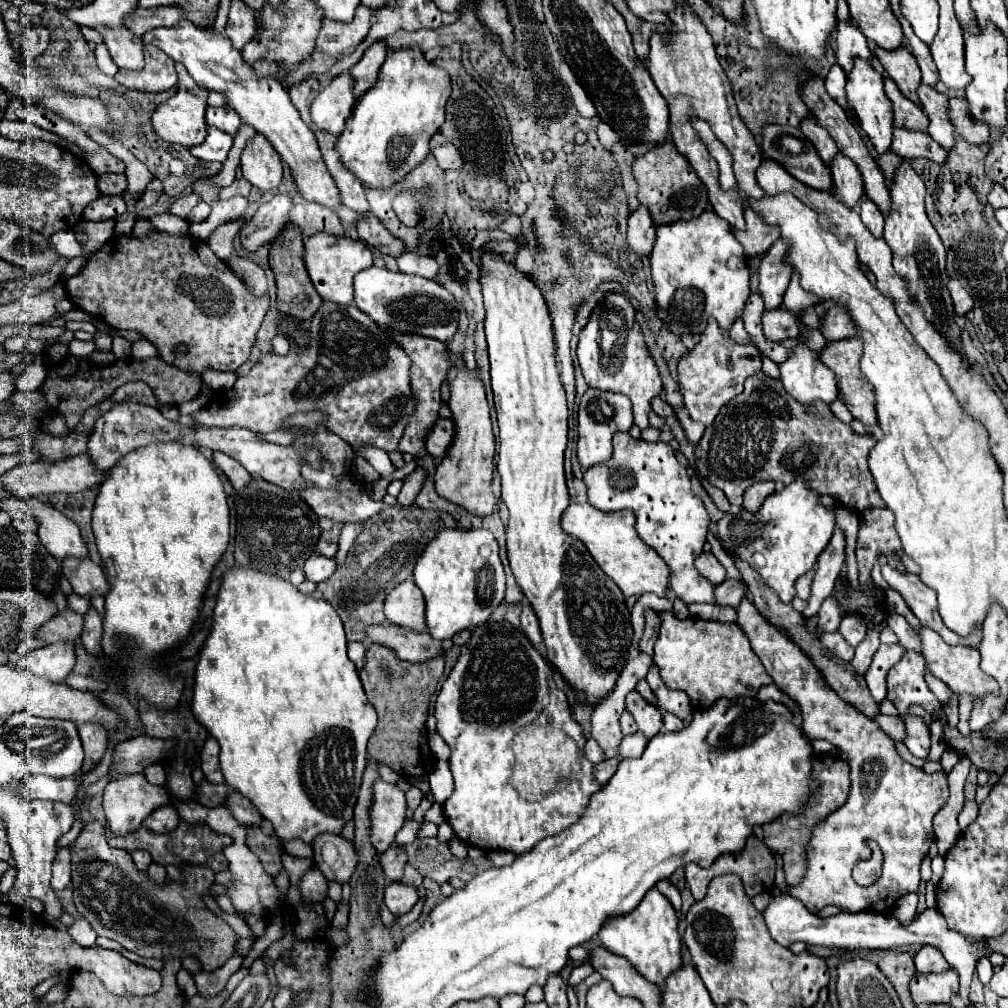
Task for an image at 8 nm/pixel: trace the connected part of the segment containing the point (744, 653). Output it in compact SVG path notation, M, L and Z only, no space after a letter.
M657 611L657 615L661 625L653 661L659 665L667 687L685 691L693 709L709 709L721 697L755 697L761 685L773 683L737 623L703 621L697 617L677 619L671 611Z

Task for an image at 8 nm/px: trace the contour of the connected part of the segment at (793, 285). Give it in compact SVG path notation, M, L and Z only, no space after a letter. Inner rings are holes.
M797 275L791 277L789 289L787 289L785 299L783 299L783 305L787 307L789 313L795 313L795 317L801 317L801 313L805 313L807 307L815 307L815 305L821 303L821 301L823 301L823 299L817 299L817 295L809 295L809 291L805 291L805 289L799 285Z

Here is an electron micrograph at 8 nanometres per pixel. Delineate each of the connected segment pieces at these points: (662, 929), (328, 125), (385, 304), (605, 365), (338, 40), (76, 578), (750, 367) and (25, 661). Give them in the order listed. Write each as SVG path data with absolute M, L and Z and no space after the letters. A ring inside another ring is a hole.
M651 889L641 901L641 907L637 907L637 911L629 911L625 919L609 919L609 923L605 923L605 927L601 927L601 931L597 933L597 939L605 949L629 959L645 979L659 987L671 973L681 967L681 937L677 931L677 913L665 899L665 895L661 895L657 889Z
M341 73L313 99L311 103L313 123L323 131L339 135L345 127L347 117L353 111L353 105L355 105L353 77L351 73Z
M369 267L355 277L355 305L377 325L449 341L461 331L461 303L439 283L417 275Z
M611 291L611 293L605 293L605 297L597 303L587 325L579 333L577 357L589 387L627 395L633 403L635 423L641 429L649 427L647 415L651 411L651 399L661 393L663 385L661 385L661 375L655 365L655 359L651 357L645 345L641 327L635 321L635 307L625 295Z
M361 5L357 7L351 23L337 23L333 19L323 19L317 37L317 49L323 49L329 55L345 53L347 49L361 43L361 39L367 35L371 27L371 19L373 19L373 11Z
M63 559L63 575L69 579L73 591L81 597L91 599L109 591L103 569L91 559Z
M709 319L709 327L701 333L701 341L691 351L687 351L679 361L677 381L681 385L689 417L693 421L703 423L705 427L711 425L719 409L743 391L745 379L759 371L761 371L761 355L757 347L733 341L729 333L719 329L715 319Z
M51 643L31 651L29 655L21 657L17 667L27 669L33 675L53 679L61 683L67 679L75 665L75 645L73 643Z

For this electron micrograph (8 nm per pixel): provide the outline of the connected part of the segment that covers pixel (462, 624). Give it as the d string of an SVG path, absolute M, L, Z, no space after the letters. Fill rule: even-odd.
M449 529L441 531L429 547L421 553L421 559L415 563L415 585L423 591L427 603L427 631L435 639L451 639L455 633L463 629L471 629L473 625L481 625L489 619L491 611L505 599L505 571L499 559L499 545L487 529Z

